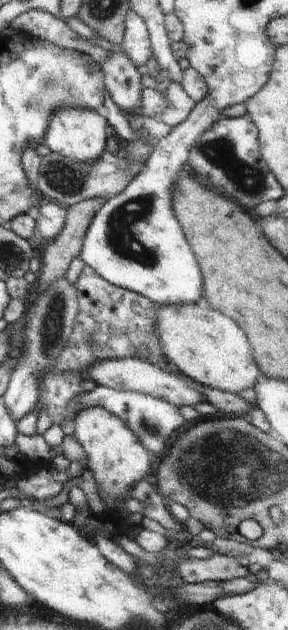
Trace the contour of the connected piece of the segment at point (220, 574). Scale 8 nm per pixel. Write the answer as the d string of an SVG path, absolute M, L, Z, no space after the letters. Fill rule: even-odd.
M212 554L206 559L185 559L177 566L180 576L186 583L201 582L226 582L226 580L236 580L248 576L248 567L238 563L236 558L223 554Z

